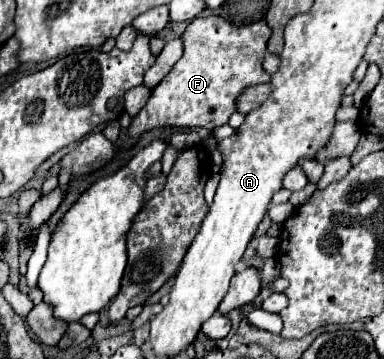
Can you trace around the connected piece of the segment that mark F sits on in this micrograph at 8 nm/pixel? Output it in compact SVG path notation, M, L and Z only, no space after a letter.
M199 16L183 34L183 56L175 68L153 88L145 108L133 118L127 138L117 140L115 150L131 148L139 142L143 132L155 128L207 128L213 130L229 122L229 116L237 112L237 98L251 86L269 82L271 76L263 70L263 58L267 52L267 40L271 28L265 20L235 26L221 16Z

